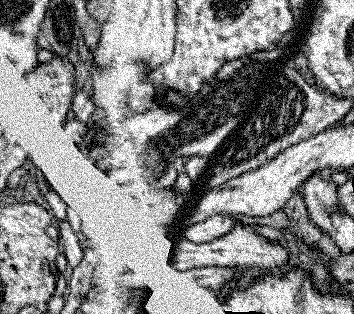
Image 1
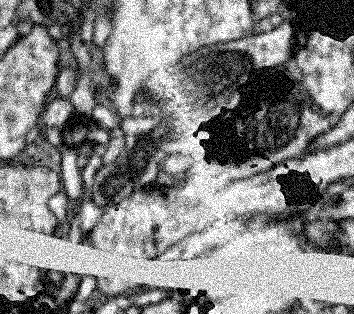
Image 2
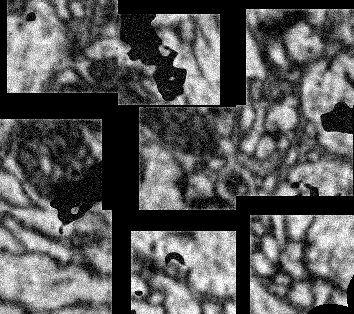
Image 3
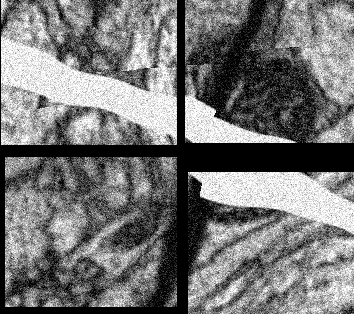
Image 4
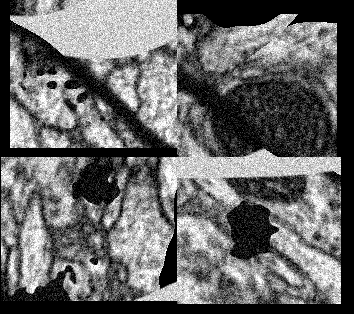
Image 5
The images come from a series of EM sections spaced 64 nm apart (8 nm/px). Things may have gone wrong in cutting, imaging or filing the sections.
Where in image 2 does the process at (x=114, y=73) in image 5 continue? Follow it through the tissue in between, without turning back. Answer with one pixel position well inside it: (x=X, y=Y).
(x=57, y=204)

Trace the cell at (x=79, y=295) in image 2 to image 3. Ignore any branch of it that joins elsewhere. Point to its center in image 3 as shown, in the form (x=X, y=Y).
(x=263, y=269)

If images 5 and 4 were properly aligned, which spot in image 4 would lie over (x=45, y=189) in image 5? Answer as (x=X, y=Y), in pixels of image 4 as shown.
(x=130, y=19)

